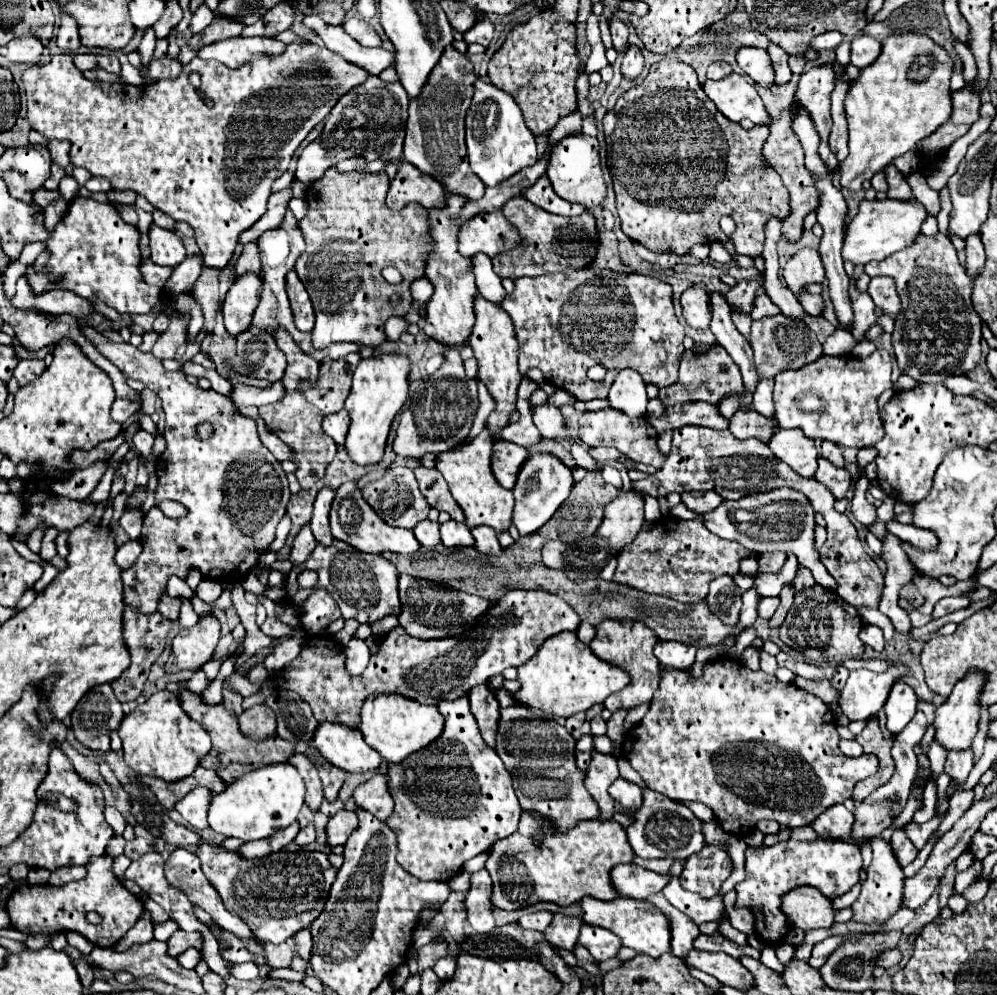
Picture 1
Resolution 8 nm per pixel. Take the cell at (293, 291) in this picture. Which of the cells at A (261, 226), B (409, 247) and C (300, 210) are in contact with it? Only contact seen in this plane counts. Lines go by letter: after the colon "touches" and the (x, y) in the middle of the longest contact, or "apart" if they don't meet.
A: apart
B: touches (308, 296)
C: apart

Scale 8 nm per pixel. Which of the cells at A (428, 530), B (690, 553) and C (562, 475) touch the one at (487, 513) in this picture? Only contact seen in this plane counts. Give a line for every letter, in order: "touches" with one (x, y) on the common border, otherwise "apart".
A: apart
B: apart
C: touches (513, 505)

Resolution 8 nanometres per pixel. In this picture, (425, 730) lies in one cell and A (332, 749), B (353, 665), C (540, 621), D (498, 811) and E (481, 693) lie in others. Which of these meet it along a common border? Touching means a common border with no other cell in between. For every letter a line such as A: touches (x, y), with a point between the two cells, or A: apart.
A: touches (369, 744)
B: apart
C: touches (391, 693)
D: touches (429, 744)
E: apart

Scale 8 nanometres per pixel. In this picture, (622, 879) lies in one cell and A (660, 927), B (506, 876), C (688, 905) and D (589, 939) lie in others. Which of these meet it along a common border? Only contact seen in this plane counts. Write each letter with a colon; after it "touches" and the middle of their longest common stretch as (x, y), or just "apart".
A: touches (632, 898)
B: touches (610, 877)
C: touches (665, 884)
D: apart

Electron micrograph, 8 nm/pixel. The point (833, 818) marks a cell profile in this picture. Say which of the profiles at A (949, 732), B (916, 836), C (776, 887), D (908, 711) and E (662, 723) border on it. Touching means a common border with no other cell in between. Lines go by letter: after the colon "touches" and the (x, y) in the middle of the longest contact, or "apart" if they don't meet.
A: apart
B: apart
C: touches (837, 839)
D: apart
E: touches (825, 810)

